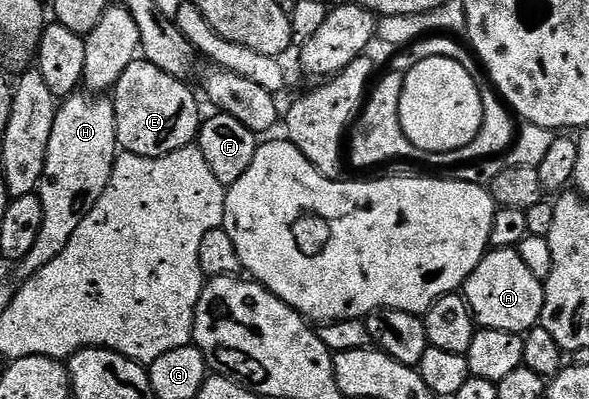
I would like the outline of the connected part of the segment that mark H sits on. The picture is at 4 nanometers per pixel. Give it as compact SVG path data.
M75 92L59 105L52 124L52 136L48 140L44 172L38 181L36 191L40 204L44 208L44 224L40 224L40 236L36 236L36 244L32 244L32 252L28 252L26 259L16 266L16 270L22 273L23 279L31 278L36 271L44 268L44 264L56 260L56 256L60 256L60 252L68 248L68 240L72 240L72 232L80 228L80 220L84 220L84 216L94 207L96 200L104 196L104 188L108 188L108 180L112 176L112 168L119 153L113 97L95 96L90 92Z

